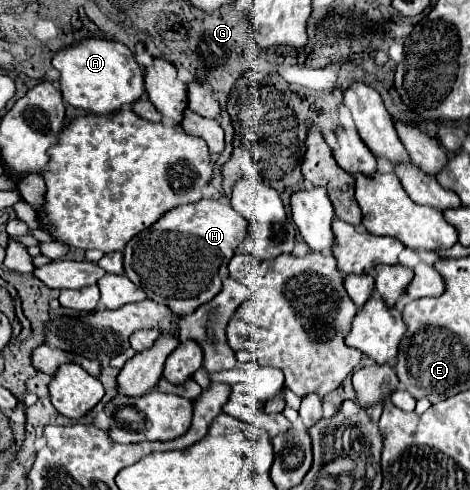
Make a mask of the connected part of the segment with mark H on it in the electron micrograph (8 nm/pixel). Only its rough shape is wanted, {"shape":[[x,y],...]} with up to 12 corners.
{"shape":[[202,199],[126,243],[124,271],[187,315],[220,293],[246,219]]}

